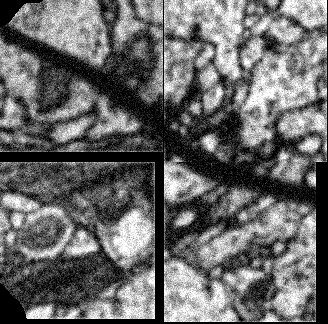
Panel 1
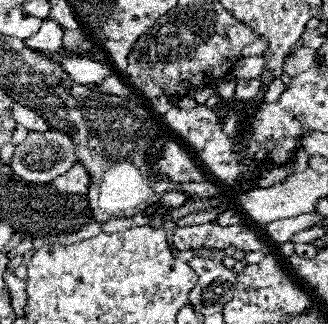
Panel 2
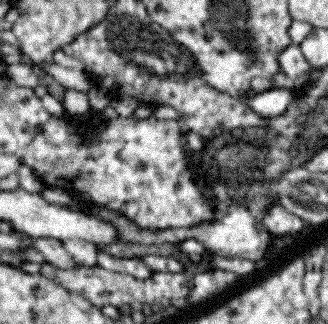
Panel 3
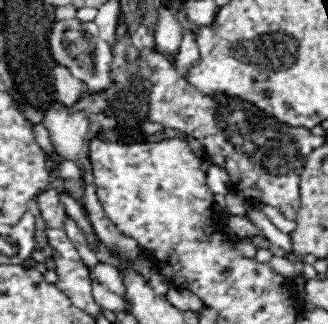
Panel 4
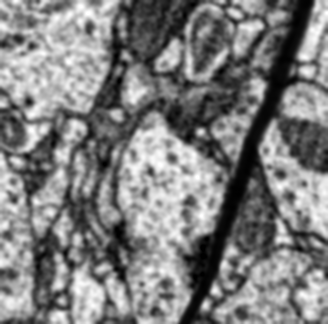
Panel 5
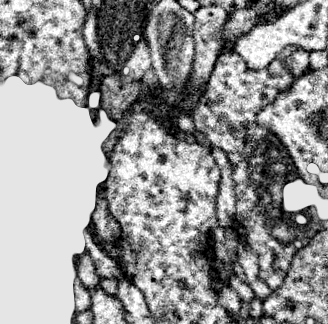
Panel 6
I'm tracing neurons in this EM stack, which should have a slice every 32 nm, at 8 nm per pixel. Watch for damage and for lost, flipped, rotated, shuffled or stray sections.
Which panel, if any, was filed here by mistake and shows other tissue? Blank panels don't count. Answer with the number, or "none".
none

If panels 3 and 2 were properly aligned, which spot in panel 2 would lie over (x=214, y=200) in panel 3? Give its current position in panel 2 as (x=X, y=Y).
(x=143, y=159)

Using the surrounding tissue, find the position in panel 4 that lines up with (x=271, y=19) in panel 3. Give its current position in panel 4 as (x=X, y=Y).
(x=243, y=14)

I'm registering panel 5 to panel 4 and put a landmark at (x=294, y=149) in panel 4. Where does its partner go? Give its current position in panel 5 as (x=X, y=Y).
(x=267, y=235)

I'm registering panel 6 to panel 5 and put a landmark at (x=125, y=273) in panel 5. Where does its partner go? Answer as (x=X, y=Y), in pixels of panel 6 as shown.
(x=138, y=280)

